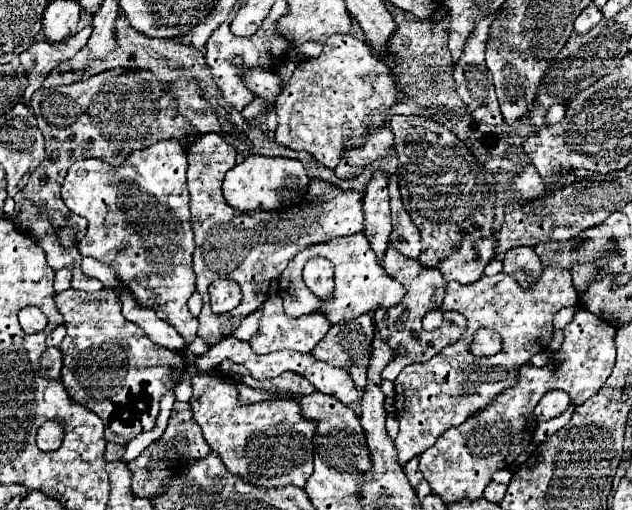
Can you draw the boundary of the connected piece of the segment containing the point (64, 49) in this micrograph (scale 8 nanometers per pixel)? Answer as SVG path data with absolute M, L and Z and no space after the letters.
M87 25L79 33L59 41L35 41L23 55L21 55L21 65L25 69L25 75L29 79L29 85L25 89L25 99L29 103L29 97L41 87L43 79L47 77L47 71L55 69L61 61L71 59L79 49L87 45L89 35L93 33L93 27Z

